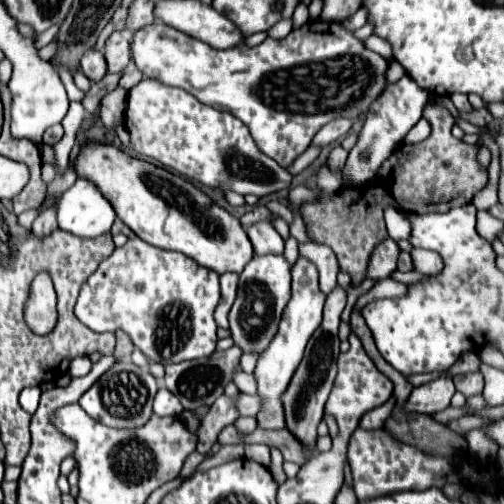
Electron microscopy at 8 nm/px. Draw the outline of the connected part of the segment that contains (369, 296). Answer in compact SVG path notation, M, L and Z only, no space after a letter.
M390 277L388 279L380 279L380 281L374 283L374 287L368 293L358 297L354 309L362 309L370 301L376 301L376 299L382 299L382 297L400 297L404 293L406 293L406 285L404 283L398 283L398 281L390 279Z

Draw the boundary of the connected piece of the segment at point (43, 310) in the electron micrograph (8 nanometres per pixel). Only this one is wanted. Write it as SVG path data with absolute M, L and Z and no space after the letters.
M40 273L30 285L30 295L24 307L24 321L34 333L44 335L54 329L56 319L56 291L52 287L52 279L48 273Z

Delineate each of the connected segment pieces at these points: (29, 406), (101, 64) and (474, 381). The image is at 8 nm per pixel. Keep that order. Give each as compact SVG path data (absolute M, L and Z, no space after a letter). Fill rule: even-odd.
M39 386L24 388L22 395L20 395L20 405L28 413L34 413L36 407L38 407L38 399L40 399L41 393L42 391Z
M88 51L82 57L82 71L92 83L100 81L106 75L106 59L104 59L104 55L98 53L98 51Z
M468 373L468 375L456 375L454 377L454 385L456 391L460 391L466 399L480 395L482 387L484 387L484 377L482 373Z

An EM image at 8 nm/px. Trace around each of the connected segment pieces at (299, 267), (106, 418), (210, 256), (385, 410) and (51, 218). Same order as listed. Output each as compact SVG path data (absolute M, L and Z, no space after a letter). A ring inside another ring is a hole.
M300 257L290 271L292 271L292 299L288 301L288 305L284 309L280 329L278 329L274 341L260 355L256 369L254 369L254 379L258 385L256 393L262 395L262 411L258 411L256 421L258 421L258 427L262 427L262 429L284 429L286 427L280 397L282 397L282 391L286 391L286 387L304 355L304 347L306 347L310 335L314 333L314 329L318 329L318 325L322 321L322 307L326 301L326 295L322 295L322 291L318 287L318 271L316 271L314 263Z
M118 361L110 371L106 371L98 383L94 383L78 401L78 405L96 421L114 429L134 429L148 423L152 415L152 401L158 391L156 379L150 371L142 371L130 361Z
M86 141L84 145L80 145L80 153L72 161L72 167L80 179L94 183L100 189L100 193L110 201L116 215L142 241L146 241L150 245L156 245L156 247L168 249L168 251L180 251L180 253L192 257L198 265L204 265L204 267L216 271L218 275L222 275L226 271L242 273L242 269L248 265L248 261L254 255L252 243L250 243L244 227L240 225L240 221L236 217L228 215L222 207L214 205L200 189L196 189L192 183L188 183L180 175L160 169L148 161L130 157L114 145L104 145L104 143L94 143L94 141Z
M390 399L390 401L384 403L382 407L366 413L366 415L362 417L362 421L360 421L360 427L364 427L364 429L378 429L378 427L382 427L382 423L386 421L386 417L388 417L390 411L392 411L392 403L394 403L394 399Z
M52 205L52 207L44 209L44 211L42 211L42 213L36 217L36 221L32 223L32 231L34 231L34 235L38 235L38 237L44 237L44 235L52 233L52 231L58 227L58 223L56 223L56 211L54 211L54 207L56 207L56 205Z

